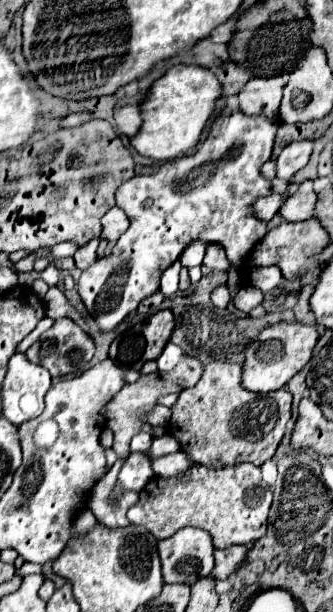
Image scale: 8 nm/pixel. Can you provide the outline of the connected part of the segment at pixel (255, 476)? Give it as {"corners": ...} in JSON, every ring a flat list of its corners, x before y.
{"corners":[[192,464,190,470,176,474,172,478,154,476,148,484,138,492,138,502,128,510,128,520,132,524,146,526,156,540,164,540,184,526,196,526,206,530,212,536,214,548,228,548,232,544,252,544,266,532,268,524,268,510,272,504,272,490,262,480,260,468,252,464,234,464,234,466,220,466,208,468,204,464]]}

